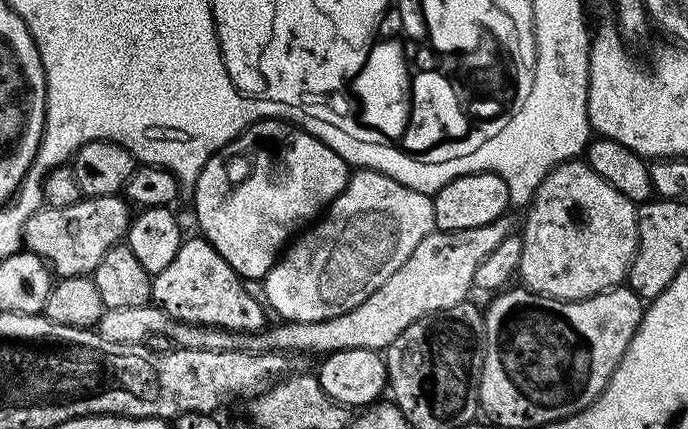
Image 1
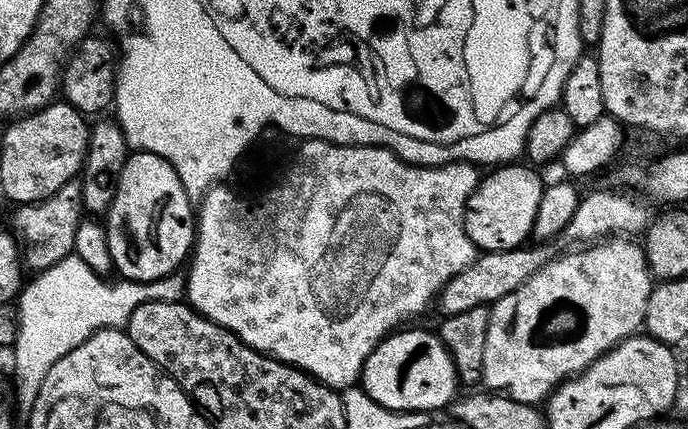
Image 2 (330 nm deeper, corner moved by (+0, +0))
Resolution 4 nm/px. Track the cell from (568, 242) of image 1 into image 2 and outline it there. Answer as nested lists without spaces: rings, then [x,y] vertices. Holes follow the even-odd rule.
[[[613,234],[599,242],[592,242],[587,246],[577,247],[580,248],[577,252],[568,252],[565,256],[557,255],[549,260],[547,264],[542,265],[530,278],[526,278],[526,282],[522,282],[522,286],[518,286],[518,290],[506,294],[506,298],[498,298],[498,302],[491,305],[488,313],[486,354],[482,354],[483,387],[494,393],[504,393],[505,396],[516,399],[518,402],[535,406],[539,405],[541,402],[547,401],[548,397],[552,395],[552,391],[556,389],[556,385],[564,383],[570,376],[583,372],[599,356],[609,352],[620,340],[625,340],[627,336],[639,333],[644,323],[647,299],[650,298],[654,287],[654,277],[648,271],[648,259],[644,256],[643,247],[637,241],[635,244],[632,240],[635,239],[629,238],[624,234]]]

